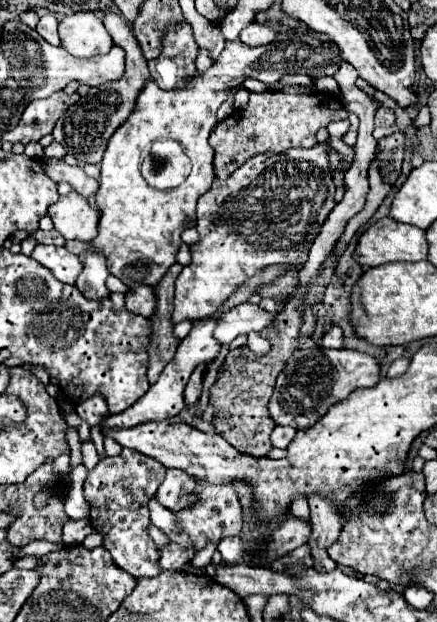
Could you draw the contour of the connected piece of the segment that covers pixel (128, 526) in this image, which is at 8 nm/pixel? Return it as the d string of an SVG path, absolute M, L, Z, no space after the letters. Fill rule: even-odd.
M124 449L118 457L102 459L84 481L84 497L90 503L90 519L98 519L94 525L96 533L102 533L102 547L112 553L112 561L118 569L132 577L154 577L158 571L158 547L148 533L148 501L160 487L166 475L166 467L148 455ZM104 523L104 529L102 529ZM146 541L150 563L146 563ZM150 565L150 567L144 567Z

